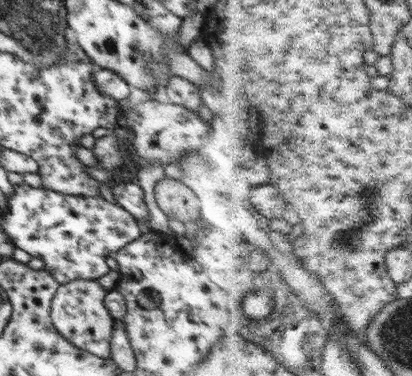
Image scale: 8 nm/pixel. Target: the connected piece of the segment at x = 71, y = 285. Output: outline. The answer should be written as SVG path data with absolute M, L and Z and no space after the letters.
M73 280L60 284L52 300L50 318L52 325L75 347L83 349L99 358L109 358L110 339L114 318L104 302L108 291L101 287L98 280Z

